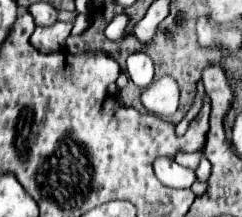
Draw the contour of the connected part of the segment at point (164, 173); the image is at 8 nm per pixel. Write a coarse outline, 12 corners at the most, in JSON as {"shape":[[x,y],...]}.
{"shape":[[158,158],[154,170],[168,188],[190,188],[196,172],[170,158]]}

